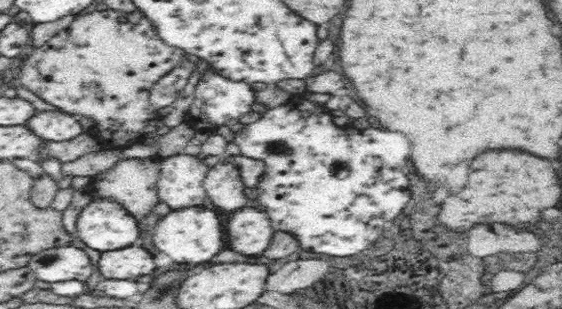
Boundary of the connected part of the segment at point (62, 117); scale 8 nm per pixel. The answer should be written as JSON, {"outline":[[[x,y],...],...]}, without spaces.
{"outline":[[[37,111],[26,124],[41,139],[62,142],[82,134],[77,116],[60,111]]]}

